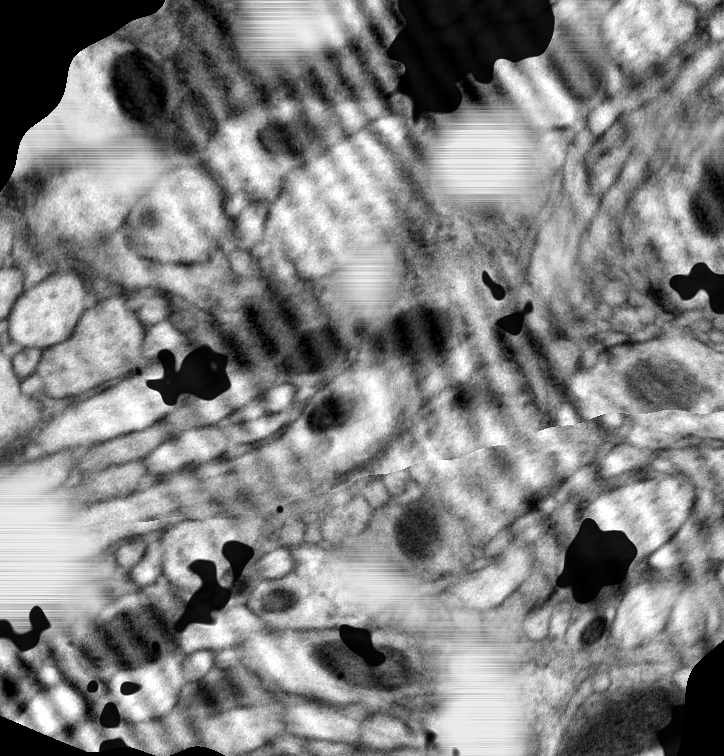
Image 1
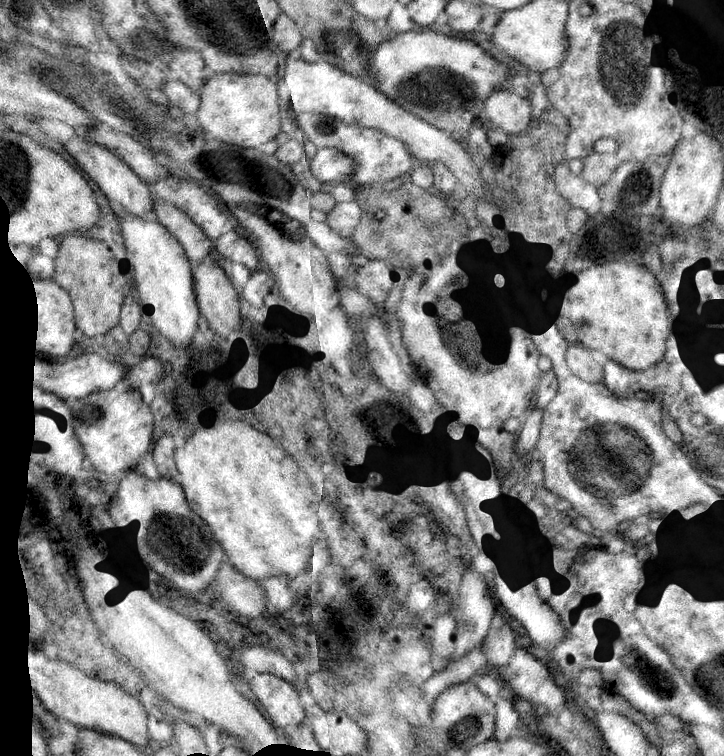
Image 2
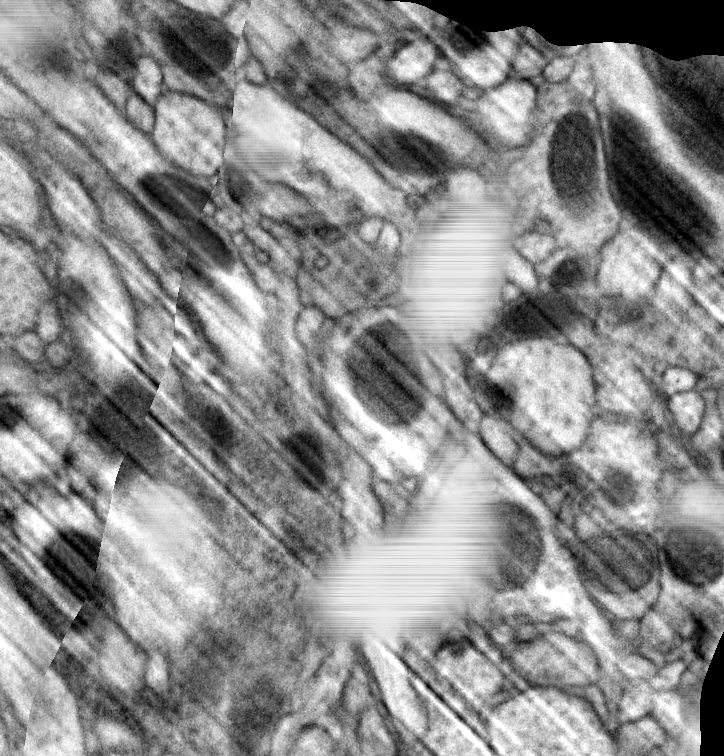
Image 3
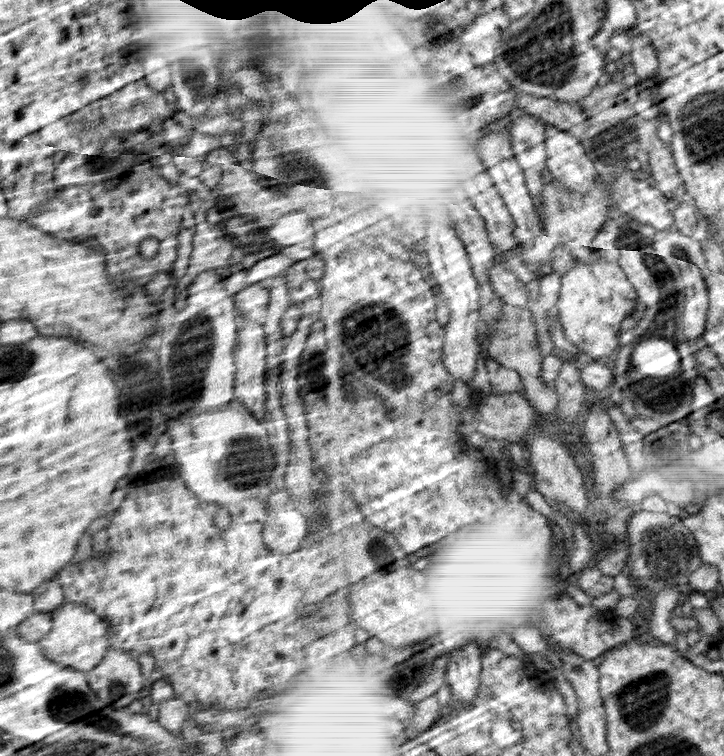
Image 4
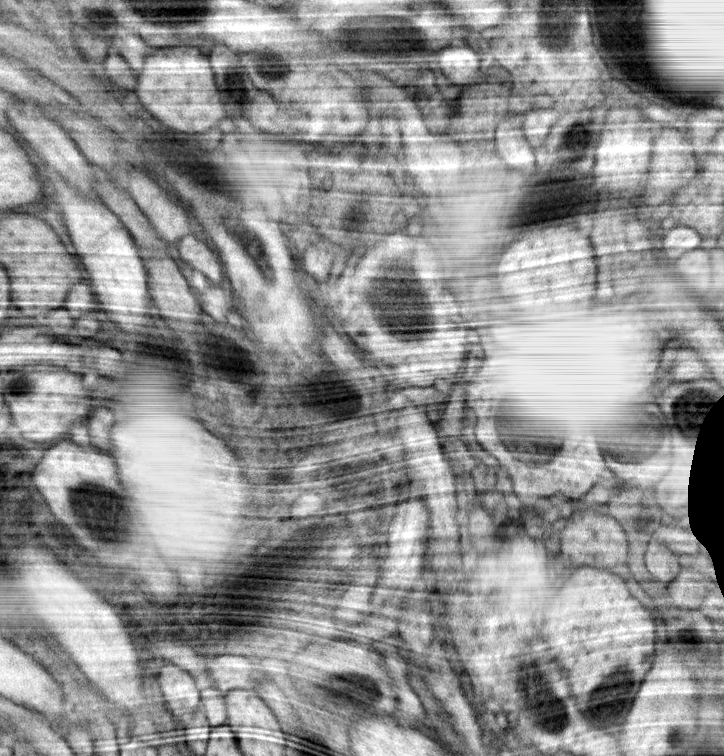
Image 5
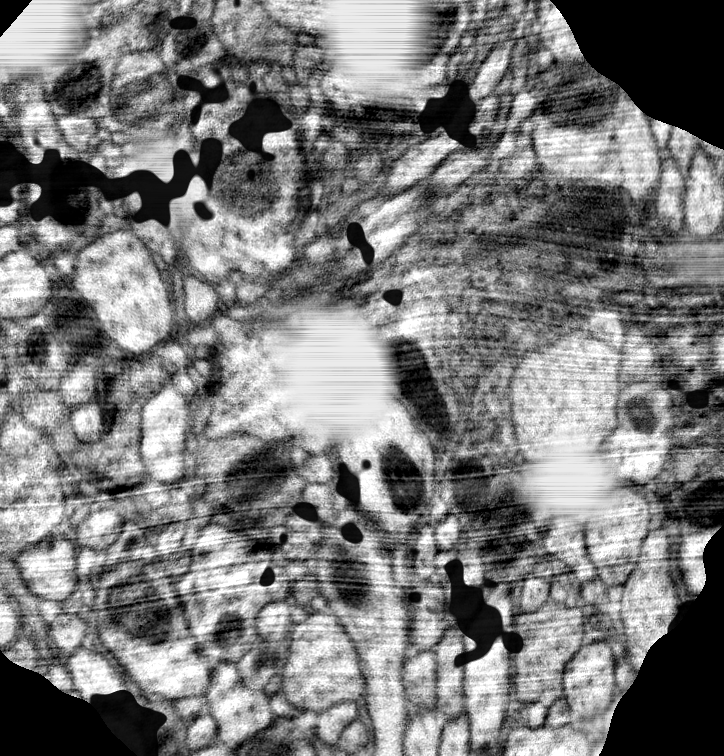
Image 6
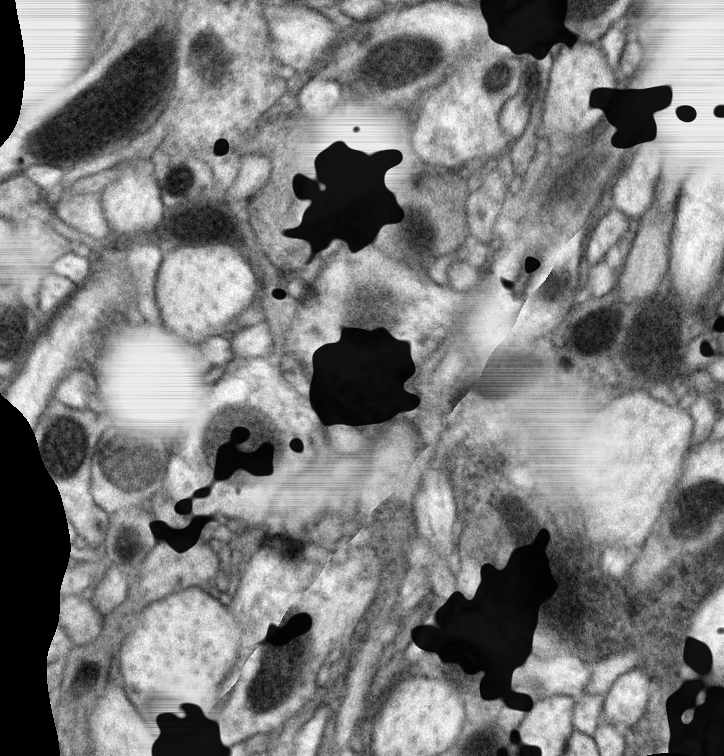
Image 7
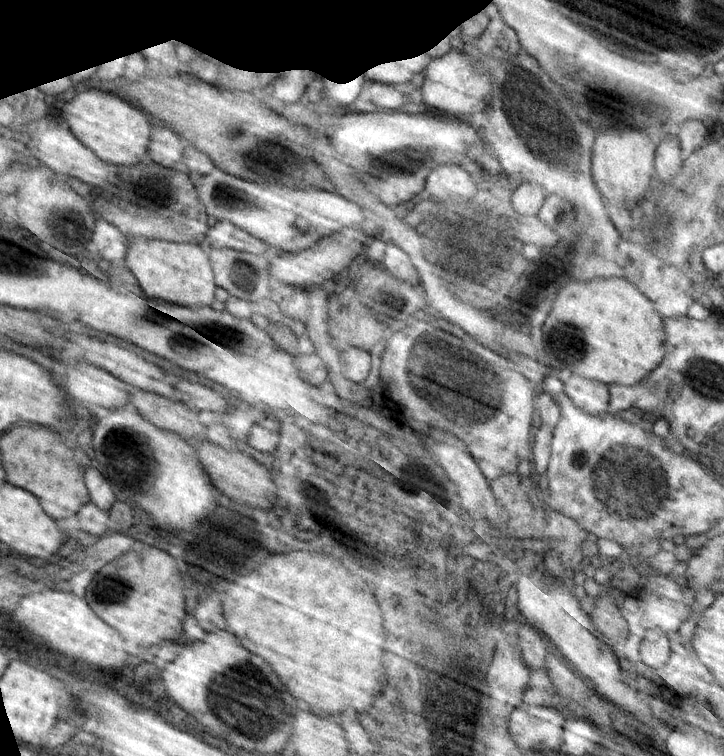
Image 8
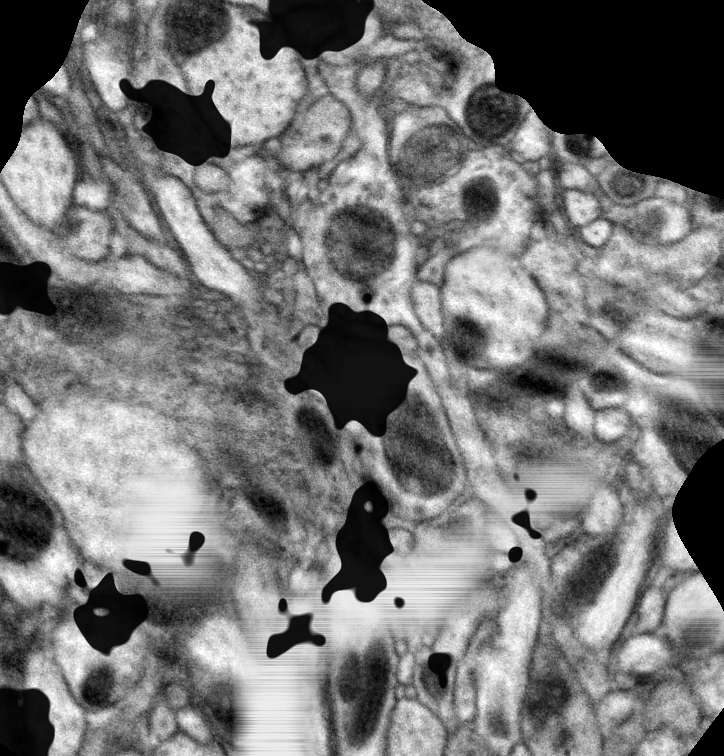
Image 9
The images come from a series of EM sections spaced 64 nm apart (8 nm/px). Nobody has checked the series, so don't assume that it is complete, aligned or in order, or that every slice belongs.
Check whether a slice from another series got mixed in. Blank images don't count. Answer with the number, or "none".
4

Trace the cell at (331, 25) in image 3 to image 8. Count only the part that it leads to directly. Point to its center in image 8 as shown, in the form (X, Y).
(288, 87)

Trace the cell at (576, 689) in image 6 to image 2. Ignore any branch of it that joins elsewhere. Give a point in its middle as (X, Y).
(45, 313)

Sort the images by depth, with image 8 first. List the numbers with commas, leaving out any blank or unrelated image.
8, 9, 3, 2, 5, 7, 1, 6

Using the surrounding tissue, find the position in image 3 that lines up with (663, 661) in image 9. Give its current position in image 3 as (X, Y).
(426, 42)

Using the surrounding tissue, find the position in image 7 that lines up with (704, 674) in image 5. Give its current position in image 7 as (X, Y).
(77, 709)

